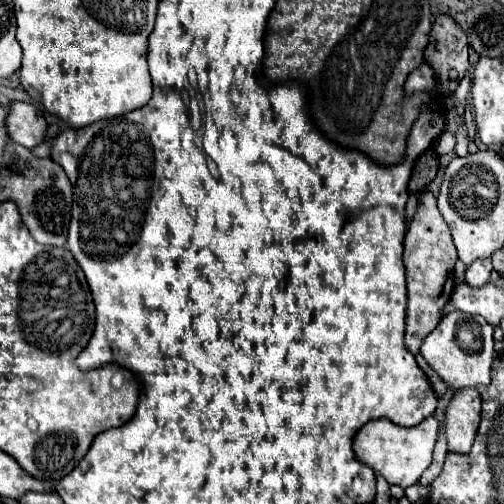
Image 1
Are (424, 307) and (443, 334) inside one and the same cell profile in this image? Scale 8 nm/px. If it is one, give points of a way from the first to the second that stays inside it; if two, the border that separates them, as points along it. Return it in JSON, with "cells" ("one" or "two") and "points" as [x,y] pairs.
{"cells":"two","points":[[420,352],[423,340],[433,330],[435,330],[435,328],[439,325],[439,322],[442,319]]}

